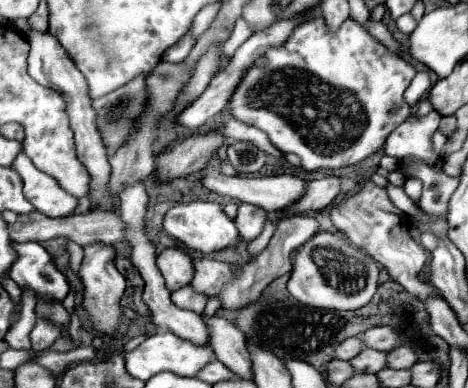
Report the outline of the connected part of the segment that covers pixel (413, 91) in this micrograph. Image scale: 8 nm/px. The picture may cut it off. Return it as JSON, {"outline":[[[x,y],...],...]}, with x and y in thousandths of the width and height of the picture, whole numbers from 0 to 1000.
{"outline":[[[893,186],[893,191],[885,196],[885,206],[880,206],[880,216],[872,222],[863,253],[868,253],[872,268],[889,273],[915,232],[919,232],[919,196],[915,196],[915,186]]]}

